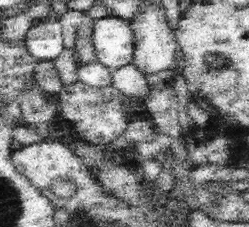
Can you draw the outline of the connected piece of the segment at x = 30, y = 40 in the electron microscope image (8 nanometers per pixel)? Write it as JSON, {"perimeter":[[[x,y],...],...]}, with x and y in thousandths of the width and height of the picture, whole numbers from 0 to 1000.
{"perimeter":[[[221,70],[141,88],[96,172],[104,229],[157,273],[209,269],[253,220],[249,110]]]}

